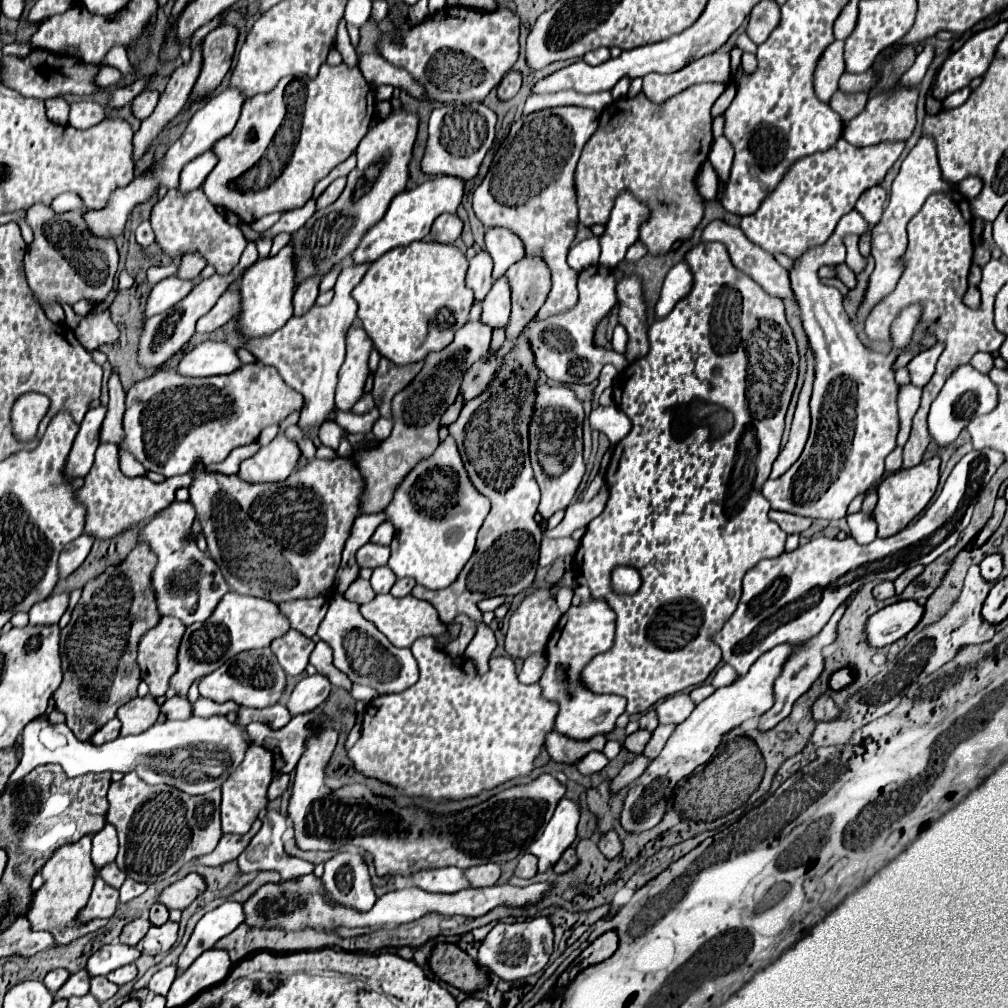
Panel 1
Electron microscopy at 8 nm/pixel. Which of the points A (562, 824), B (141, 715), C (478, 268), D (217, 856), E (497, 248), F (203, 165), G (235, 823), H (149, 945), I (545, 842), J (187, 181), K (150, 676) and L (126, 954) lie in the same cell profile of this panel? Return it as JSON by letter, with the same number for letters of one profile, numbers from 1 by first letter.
{"A":1,"B":2,"C":3,"D":4,"E":5,"F":6,"G":7,"H":8,"I":1,"J":6,"K":9,"L":10}

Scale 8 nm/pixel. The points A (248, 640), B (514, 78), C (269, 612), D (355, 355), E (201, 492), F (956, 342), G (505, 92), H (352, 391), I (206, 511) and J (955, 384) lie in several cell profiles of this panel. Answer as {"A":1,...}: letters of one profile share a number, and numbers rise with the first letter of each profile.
{"A":1,"B":2,"C":1,"D":3,"E":4,"F":5,"G":2,"H":3,"I":4,"J":6}

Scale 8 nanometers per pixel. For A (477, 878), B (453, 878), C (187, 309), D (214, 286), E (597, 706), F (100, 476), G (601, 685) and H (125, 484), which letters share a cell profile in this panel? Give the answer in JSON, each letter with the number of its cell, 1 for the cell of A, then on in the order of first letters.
{"A":1,"B":2,"C":3,"D":3,"E":4,"F":5,"G":6,"H":5}

